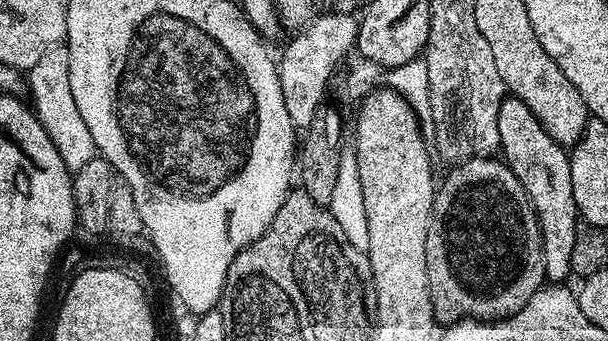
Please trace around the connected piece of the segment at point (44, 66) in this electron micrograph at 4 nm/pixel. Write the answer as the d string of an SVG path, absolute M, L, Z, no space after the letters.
M61 44L44 53L38 64L26 71L26 88L31 94L30 105L36 111L36 118L46 128L46 136L54 140L54 148L58 148L58 156L62 156L62 164L75 171L82 168L91 158L97 157L94 136L90 136L82 115L78 113L78 104L74 104L74 92L70 92L70 52L67 45Z

